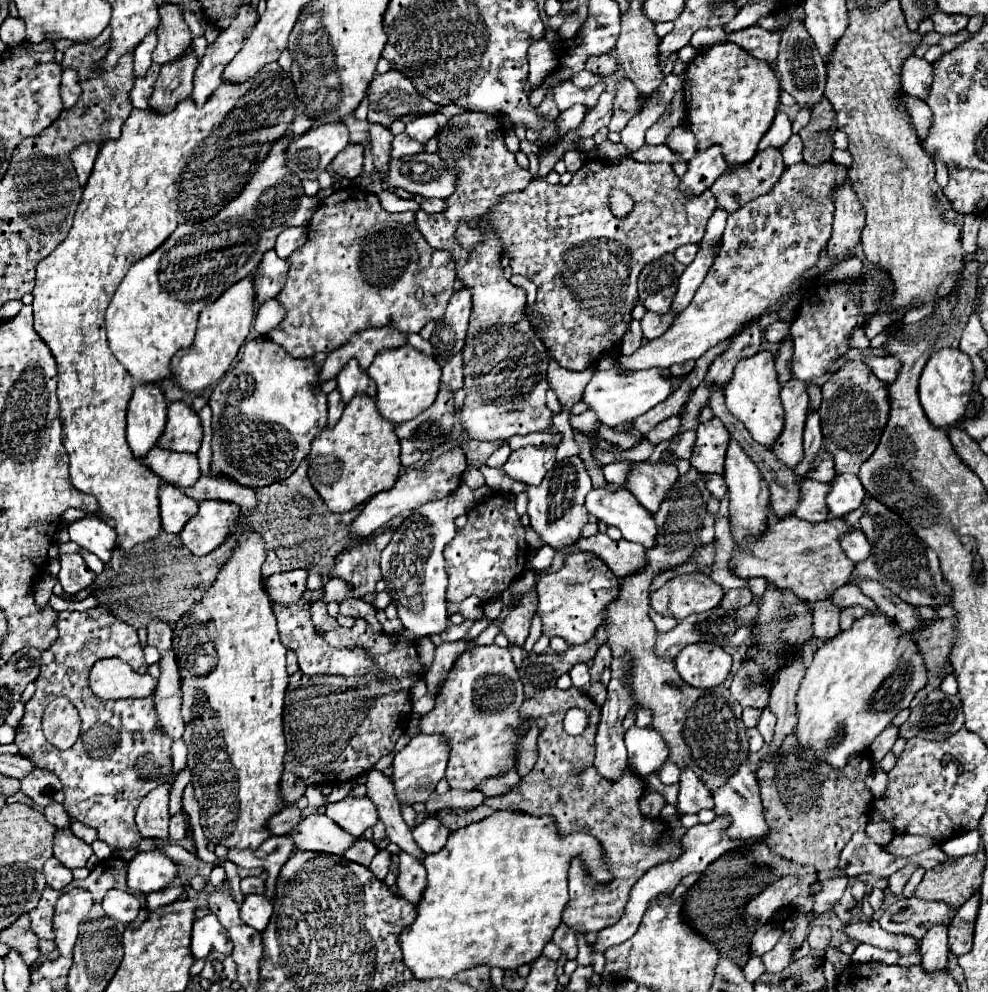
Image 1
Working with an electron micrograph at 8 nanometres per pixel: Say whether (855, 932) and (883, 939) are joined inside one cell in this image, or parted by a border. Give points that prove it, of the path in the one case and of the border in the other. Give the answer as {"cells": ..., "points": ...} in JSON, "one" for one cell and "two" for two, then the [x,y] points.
{"cells":"one","points":[[869,934]]}

